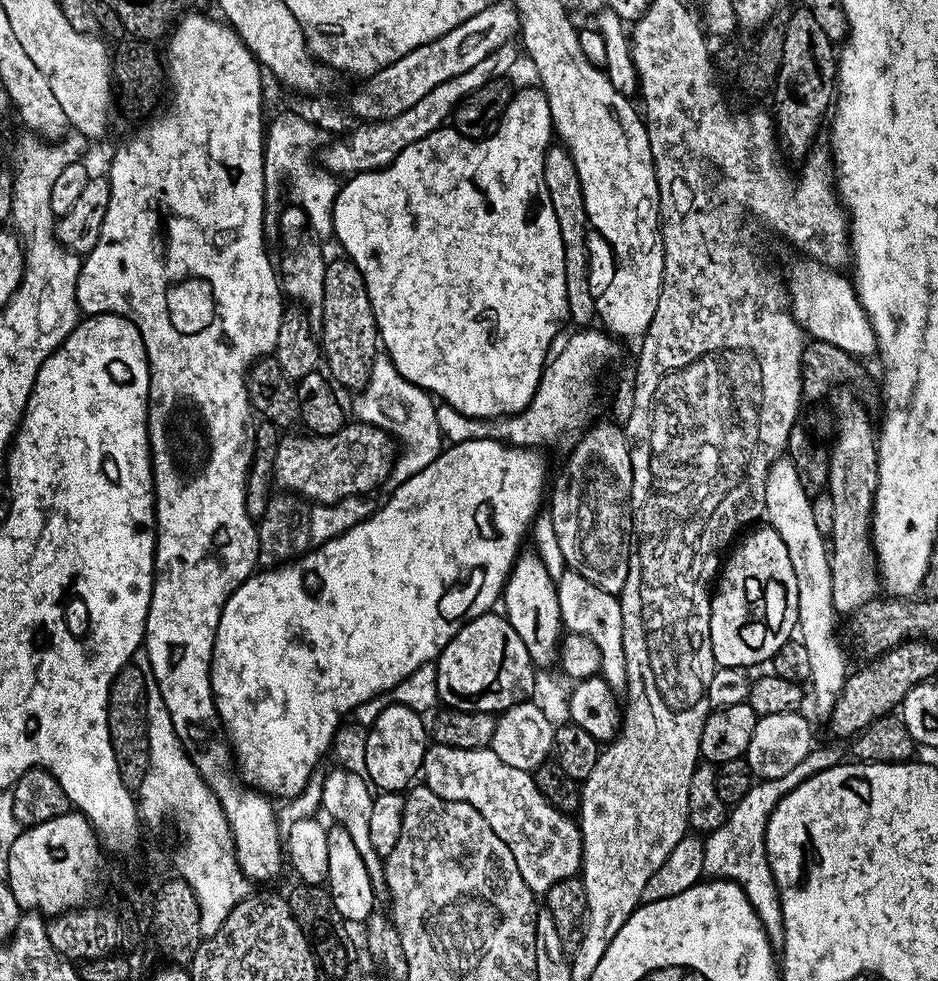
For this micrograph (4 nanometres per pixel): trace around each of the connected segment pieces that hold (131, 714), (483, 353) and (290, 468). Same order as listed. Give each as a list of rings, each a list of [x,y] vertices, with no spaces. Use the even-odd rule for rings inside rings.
[[[131,662],[125,664],[122,670],[118,670],[108,691],[108,729],[110,742],[114,746],[114,758],[118,762],[118,774],[122,774],[122,786],[136,790],[142,786],[150,763],[150,745],[147,742],[146,681],[142,678],[142,670],[138,670]]]
[[[539,87],[524,88],[515,93],[498,127],[483,138],[463,136],[451,126],[437,128],[426,138],[406,145],[388,163],[387,168],[375,172],[358,172],[339,185],[333,206],[333,230],[335,239],[344,247],[343,255],[356,265],[366,282],[370,306],[374,310],[374,322],[383,351],[393,360],[394,366],[416,387],[420,387],[467,416],[490,420],[513,416],[534,398],[538,382],[544,373],[544,365],[557,343],[556,335],[569,323],[566,302],[566,254],[562,254],[562,230],[558,230],[558,218],[554,218],[554,206],[550,206],[550,194],[544,181],[544,163],[548,149],[554,144],[554,129],[548,98]]]
[[[348,422],[342,430],[338,430],[329,436],[292,436],[296,434],[284,434],[277,439],[276,453],[274,454],[274,470],[272,471],[275,483],[280,484],[281,489],[295,494],[309,502],[316,504],[333,504],[342,498],[362,496],[375,493],[379,484],[383,485],[391,474],[394,461],[392,452],[393,437],[387,431],[376,428],[373,424]]]

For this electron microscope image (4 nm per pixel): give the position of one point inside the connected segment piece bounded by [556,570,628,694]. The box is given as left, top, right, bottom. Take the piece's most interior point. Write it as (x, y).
(585, 609)

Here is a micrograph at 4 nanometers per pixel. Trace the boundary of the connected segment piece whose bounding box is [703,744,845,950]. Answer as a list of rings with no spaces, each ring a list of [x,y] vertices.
[[[824,744],[821,748],[820,745],[813,747],[812,752],[806,754],[806,758],[802,758],[802,762],[798,762],[798,766],[793,766],[790,769],[790,774],[786,774],[786,778],[774,778],[773,780],[753,783],[752,788],[746,794],[746,798],[742,798],[737,804],[731,805],[728,817],[724,819],[724,824],[718,826],[718,830],[707,833],[703,837],[704,876],[718,880],[732,880],[743,888],[744,893],[748,895],[750,906],[754,906],[754,910],[766,930],[768,941],[771,942],[773,949],[780,950],[784,947],[784,923],[782,922],[782,902],[778,894],[778,886],[774,882],[774,874],[770,870],[770,862],[766,854],[764,835],[766,834],[768,819],[772,811],[778,806],[780,799],[786,794],[790,794],[790,790],[794,790],[802,782],[806,782],[806,778],[814,778],[814,774],[818,774],[827,768],[833,768],[835,764],[841,763],[844,759],[843,750],[836,744]]]

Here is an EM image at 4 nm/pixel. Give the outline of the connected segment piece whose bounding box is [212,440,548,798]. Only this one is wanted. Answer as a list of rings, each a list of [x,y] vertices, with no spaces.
[[[471,440],[445,447],[440,456],[424,470],[391,489],[392,497],[385,504],[381,503],[373,516],[358,522],[358,526],[338,534],[333,540],[323,541],[287,564],[257,571],[228,595],[218,618],[218,630],[214,638],[212,697],[216,699],[216,712],[220,715],[238,775],[248,787],[263,792],[269,798],[298,795],[310,781],[312,772],[321,767],[320,759],[329,755],[336,732],[342,725],[340,716],[347,717],[359,704],[370,698],[391,693],[392,688],[410,678],[418,666],[433,663],[440,651],[454,638],[454,634],[458,634],[465,620],[478,618],[483,612],[493,611],[497,607],[504,584],[512,573],[512,563],[522,551],[520,543],[526,540],[541,511],[540,503],[546,500],[544,475],[548,468],[540,456],[543,455],[539,451],[509,446],[498,440]]]

